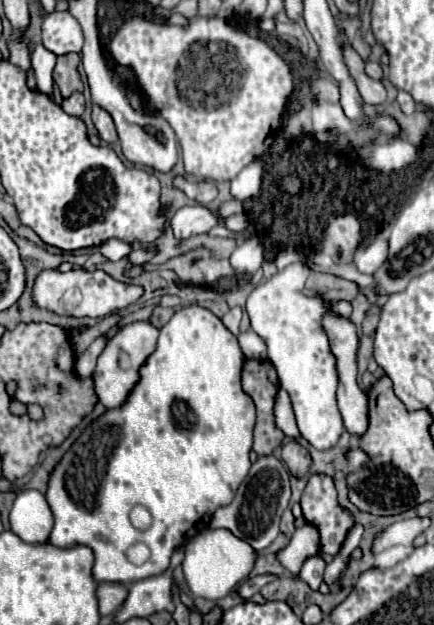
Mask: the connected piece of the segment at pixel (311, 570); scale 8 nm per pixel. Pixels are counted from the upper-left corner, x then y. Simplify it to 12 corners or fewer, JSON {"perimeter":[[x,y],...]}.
{"perimeter":[[321,554],[305,560],[299,576],[319,590],[325,572]]}

